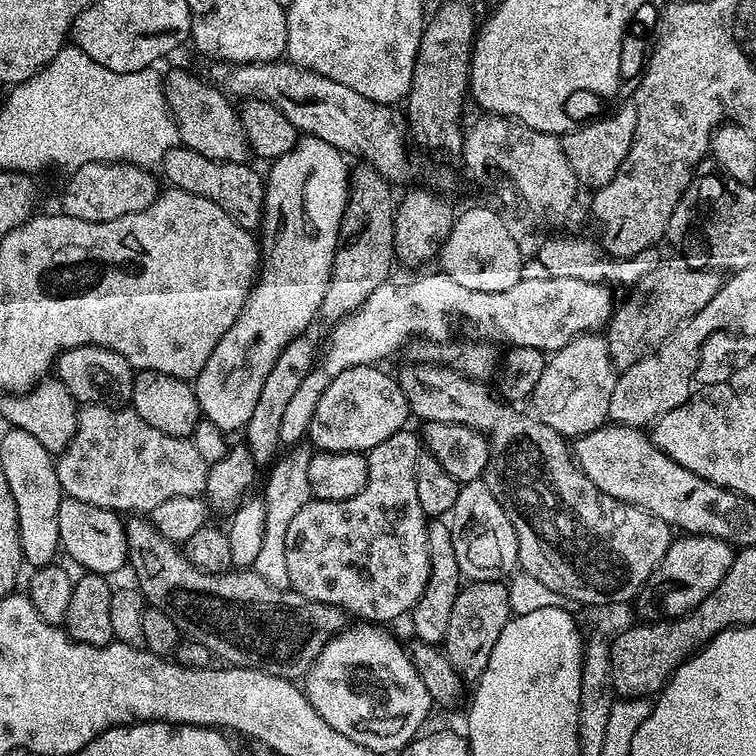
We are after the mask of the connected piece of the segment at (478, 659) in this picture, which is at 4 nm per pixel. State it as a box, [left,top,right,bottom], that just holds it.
[442,582,513,682]

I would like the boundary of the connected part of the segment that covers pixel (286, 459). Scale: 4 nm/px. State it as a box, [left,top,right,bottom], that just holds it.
[254,444,314,588]

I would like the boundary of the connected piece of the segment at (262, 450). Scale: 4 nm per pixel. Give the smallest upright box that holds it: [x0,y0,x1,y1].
[243,335,318,466]

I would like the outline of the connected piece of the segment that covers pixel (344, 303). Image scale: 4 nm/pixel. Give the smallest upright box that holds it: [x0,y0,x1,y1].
[320,163,396,322]

